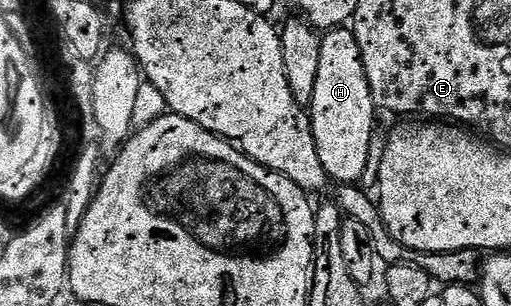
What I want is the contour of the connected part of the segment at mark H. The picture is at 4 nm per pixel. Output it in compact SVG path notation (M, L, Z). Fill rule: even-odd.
M347 26L342 27L333 27L331 31L323 32L322 35L322 62L318 65L318 82L314 84L314 97L312 98L312 106L310 108L311 114L315 116L317 120L325 119L326 122L332 123L329 125L325 131L322 129L316 131L316 141L320 149L321 156L329 170L329 172L336 173L336 171L352 171L361 166L364 162L364 153L368 150L368 136L373 131L375 127L378 126L378 119L376 119L376 115L378 116L378 108L374 105L374 101L372 100L372 94L370 93L370 85L366 81L366 73L364 72L364 66L362 65L362 53L358 49L358 41L356 40L356 34L353 33ZM359 119L364 119L364 127L360 123L356 123ZM340 123L356 123L353 127L343 127ZM352 150L352 152L347 155L347 151Z

